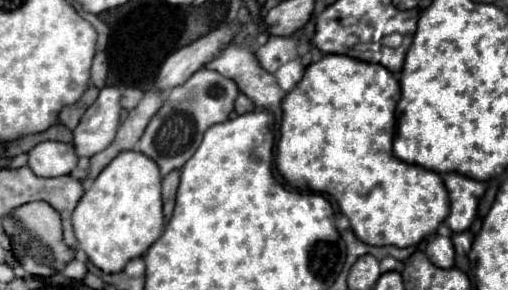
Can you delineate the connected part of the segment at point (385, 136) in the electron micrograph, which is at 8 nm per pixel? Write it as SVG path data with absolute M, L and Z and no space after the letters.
M325 55L321 61L311 63L305 69L303 79L283 99L281 139L277 143L277 169L279 169L279 173L285 177L285 181L291 187L295 187L295 189L299 189L303 193L327 193L327 195L335 197L335 201L339 203L339 209L349 217L353 233L363 243L373 245L373 247L381 247L381 245L411 247L411 245L417 245L421 239L425 239L427 235L431 235L439 227L439 223L445 219L445 215L449 215L449 195L445 195L445 185L443 185L441 175L435 173L435 171L417 167L417 165L407 165L407 163L403 163L403 161L393 157L393 149L391 147L393 147L393 135L395 135L395 107L397 107L397 99L399 97L401 97L399 81L385 67L381 67L377 63L367 63L367 61L353 59L349 55Z

